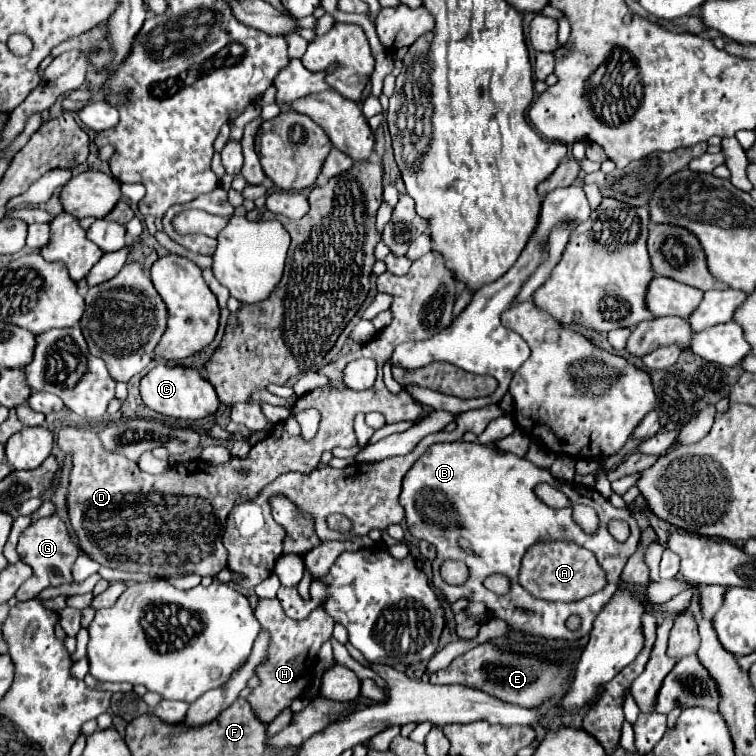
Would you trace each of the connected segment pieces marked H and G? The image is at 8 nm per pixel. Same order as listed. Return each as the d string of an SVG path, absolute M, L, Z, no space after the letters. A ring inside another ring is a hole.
M258 599L258 605L254 609L256 619L260 621L260 625L268 631L270 635L270 647L268 647L268 655L266 659L258 665L258 679L260 685L256 689L252 689L248 703L252 705L254 715L264 723L272 723L284 709L290 707L290 703L296 697L304 697L308 687L310 687L310 679L312 679L312 667L314 661L320 653L320 647L324 641L330 641L332 631L334 631L334 621L318 607L314 609L306 619L296 621L290 619L280 601L278 599Z
M52 515L52 517L44 517L38 521L32 521L30 527L26 527L26 531L22 531L20 541L18 541L18 555L22 557L22 561L26 561L32 567L32 577L26 579L20 589L16 591L16 599L18 601L30 601L36 597L36 593L40 593L46 587L60 587L64 583L74 583L72 579L72 565L80 555L80 547L72 541L66 523Z

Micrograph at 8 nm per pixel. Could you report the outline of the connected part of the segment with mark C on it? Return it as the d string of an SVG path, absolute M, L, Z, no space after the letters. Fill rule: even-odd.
M158 365L150 369L140 379L140 395L146 407L156 413L176 417L176 419L204 419L218 409L218 399L214 387L200 375L198 369L188 367L166 367Z

